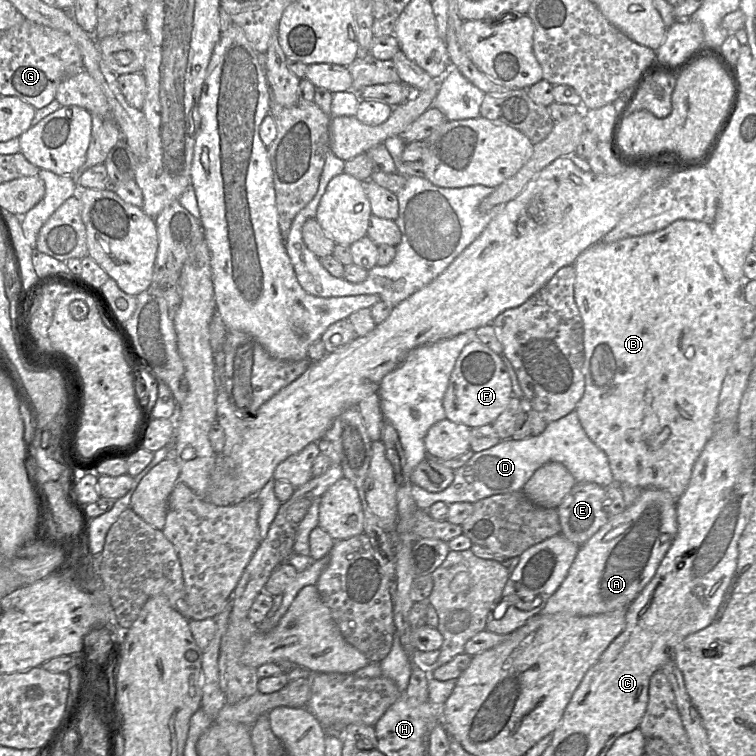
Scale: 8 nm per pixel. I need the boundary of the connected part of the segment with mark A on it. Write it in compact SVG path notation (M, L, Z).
M642 490L631 506L608 518L579 548L567 576L540 613L593 616L628 607L652 579L676 536L676 502L664 490Z

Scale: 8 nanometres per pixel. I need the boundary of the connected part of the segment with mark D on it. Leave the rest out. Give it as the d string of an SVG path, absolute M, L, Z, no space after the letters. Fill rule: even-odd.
M573 410L559 420L547 423L545 430L538 436L529 436L524 440L501 440L487 450L474 453L463 466L454 470L454 480L445 490L433 493L413 484L411 493L418 508L426 511L436 502L444 502L448 505L455 502L473 504L492 495L521 491L533 473L548 462L557 462L564 465L572 474L576 483L591 482L602 487L608 487L614 483L606 454L589 439L580 424L577 413Z

